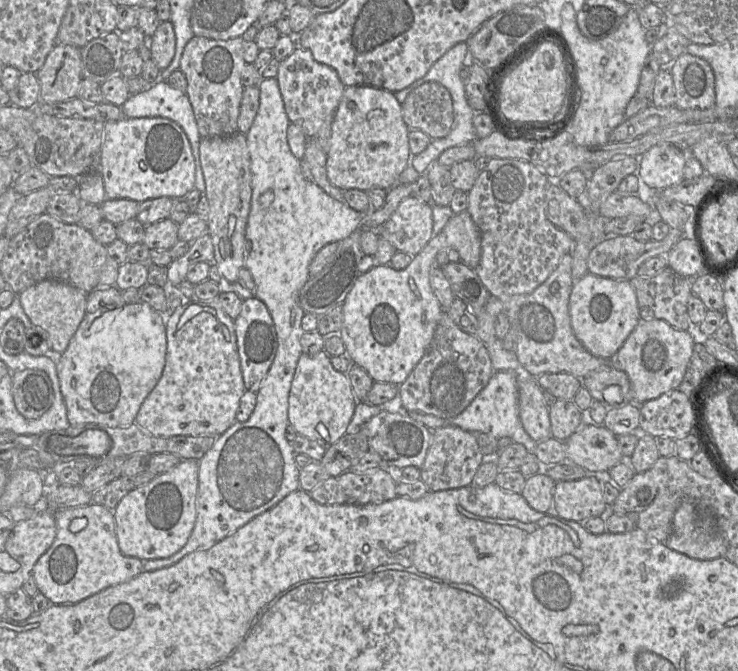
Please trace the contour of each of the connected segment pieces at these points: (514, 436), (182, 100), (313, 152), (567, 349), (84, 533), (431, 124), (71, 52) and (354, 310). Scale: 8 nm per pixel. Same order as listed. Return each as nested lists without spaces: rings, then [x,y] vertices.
[[[515,371],[495,372],[487,385],[479,392],[469,406],[458,416],[443,419],[433,415],[406,412],[412,419],[422,423],[429,429],[437,429],[443,426],[456,426],[475,435],[479,433],[492,434],[497,439],[508,437],[513,442],[525,446],[529,453],[533,453],[537,444],[524,430],[519,417],[519,389]]]
[[[167,80],[155,82],[150,89],[132,94],[121,106],[123,116],[127,118],[144,118],[144,117],[163,117],[170,119],[177,124],[185,132],[194,155],[196,172],[195,172],[195,189],[205,191],[205,182],[202,174],[200,156],[199,156],[199,144],[201,135],[199,134],[197,123],[195,120],[192,105],[189,101],[187,93],[177,90],[171,87]]]
[[[308,139],[305,153],[300,161],[306,161],[310,167],[313,182],[332,198],[344,203],[343,191],[332,185],[327,177],[327,154],[315,139]]]
[[[567,253],[551,275],[531,293],[500,297],[491,295],[487,300],[486,310],[478,315],[479,328],[475,336],[483,343],[499,340],[495,334],[495,319],[502,313],[508,317],[510,330],[515,334],[517,359],[520,365],[534,377],[547,373],[567,373],[576,378],[583,378],[600,366],[609,365],[609,359],[596,357],[587,351],[573,332],[569,313],[569,299],[573,286],[572,254]]]
[[[89,504],[55,512],[56,538],[32,570],[39,592],[52,604],[75,604],[143,572],[144,562],[124,555],[119,548],[113,511]]]
[[[426,82],[411,91],[401,109],[409,129],[420,130],[431,139],[447,136],[455,119],[451,94],[437,82]]]
[[[56,44],[35,74],[40,84],[39,102],[55,103],[75,98],[83,81],[80,48]]]
[[[468,211],[453,215],[440,233],[429,240],[405,269],[395,270],[389,265],[375,264],[368,272],[360,274],[342,304],[344,319],[339,334],[345,344],[346,355],[353,364],[365,369],[374,382],[400,386],[428,349],[443,311],[431,288],[430,272],[433,267],[438,266],[437,253],[445,248],[456,250],[460,261],[469,268],[478,267],[481,259],[481,237]]]

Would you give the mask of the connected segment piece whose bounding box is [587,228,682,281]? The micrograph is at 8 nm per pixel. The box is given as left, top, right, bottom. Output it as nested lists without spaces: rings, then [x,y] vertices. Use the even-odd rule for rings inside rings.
[[[671,228],[668,235],[660,241],[640,242],[634,239],[632,235],[606,237],[590,251],[587,263],[588,272],[605,278],[630,281],[637,275],[639,267],[646,260],[668,253],[681,238],[682,231]]]

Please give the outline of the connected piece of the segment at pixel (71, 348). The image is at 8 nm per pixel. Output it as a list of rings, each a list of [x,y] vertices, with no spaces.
[[[145,302],[86,313],[67,349],[57,359],[57,373],[71,427],[123,428],[135,422],[141,404],[159,381],[166,358],[165,315]]]

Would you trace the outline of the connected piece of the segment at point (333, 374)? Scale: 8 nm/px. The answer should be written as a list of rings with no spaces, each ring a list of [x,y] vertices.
[[[319,351],[314,355],[303,353],[300,356],[291,384],[288,407],[289,424],[296,432],[325,446],[330,446],[351,429],[351,420],[357,403],[347,374],[333,368],[331,357],[325,351]]]

